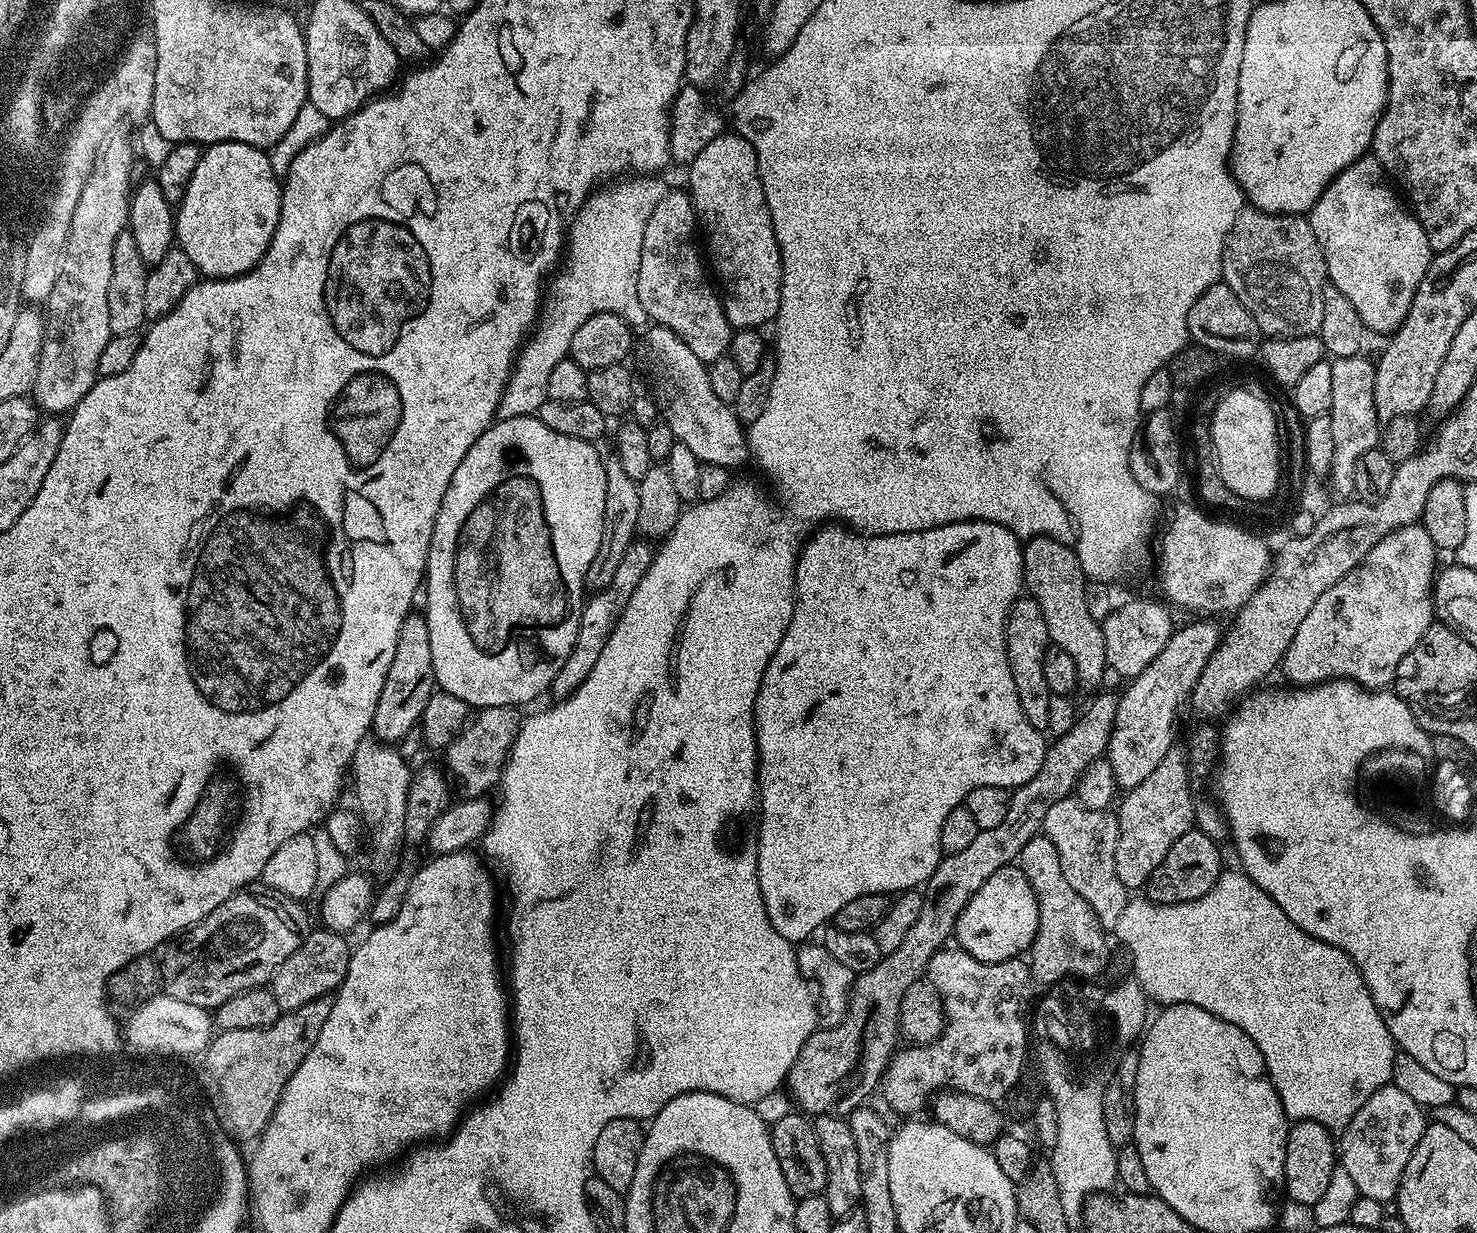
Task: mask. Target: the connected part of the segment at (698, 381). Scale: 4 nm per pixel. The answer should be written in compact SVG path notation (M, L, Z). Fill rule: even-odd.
M652 326L644 334L644 344L648 347L648 372L652 375L651 391L677 441L685 444L701 464L717 464L736 470L739 464L749 463L745 425L741 424L730 405L714 394L710 387L708 365L690 351L690 346L686 346L674 330Z

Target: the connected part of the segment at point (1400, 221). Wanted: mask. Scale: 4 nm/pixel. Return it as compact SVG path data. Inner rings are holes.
M1371 154L1359 156L1350 166L1346 166L1346 170L1338 173L1330 182L1330 186L1322 190L1318 202L1314 202L1306 219L1318 238L1318 246L1322 246L1328 278L1332 285L1342 290L1346 298L1350 298L1354 310L1358 310L1362 322L1366 322L1372 332L1395 332L1414 302L1414 294L1430 266L1434 253L1426 238L1426 230L1406 207L1405 201L1390 183L1376 157Z

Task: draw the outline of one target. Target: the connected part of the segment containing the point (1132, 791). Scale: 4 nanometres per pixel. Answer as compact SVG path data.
M1173 746L1158 762L1154 774L1138 782L1138 786L1127 789L1119 801L1120 812L1115 813L1118 822L1118 850L1114 854L1114 866L1122 886L1130 890L1143 889L1148 879L1162 866L1170 846L1182 838L1182 834L1193 831L1196 819L1196 804L1192 800L1192 784L1188 781L1189 757L1180 746Z

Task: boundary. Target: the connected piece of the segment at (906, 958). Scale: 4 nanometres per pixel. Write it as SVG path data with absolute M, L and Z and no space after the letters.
M1115 691L1103 692L1096 694L1101 696L1094 697L1088 709L1077 715L1068 732L1048 744L1048 753L1042 758L1042 766L1038 766L1038 774L1012 792L1010 811L1004 821L990 830L980 830L978 838L974 838L966 850L941 859L923 893L922 914L918 914L918 922L914 922L902 946L881 955L874 970L859 973L852 981L852 996L844 1020L832 1028L821 1027L812 1033L806 1046L802 1046L786 1081L786 1088L792 1091L795 1107L801 1113L812 1118L847 1117L867 1101L864 1099L871 1092L877 1091L880 1077L898 1048L899 1016L906 990L914 982L925 979L930 958L953 939L957 918L966 902L982 890L982 882L986 882L994 870L1019 861L1022 846L1026 846L1030 838L1041 835L1050 806L1069 799L1082 773L1107 753L1120 698Z

